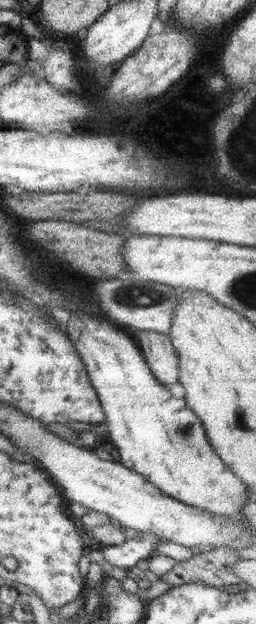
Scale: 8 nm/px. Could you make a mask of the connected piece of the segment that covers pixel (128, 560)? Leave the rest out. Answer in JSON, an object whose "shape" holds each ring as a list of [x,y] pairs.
{"shape":[[[142,533],[140,539],[129,539],[118,546],[107,546],[101,552],[112,566],[136,570],[136,564],[140,560],[150,559],[155,555],[155,548],[161,540],[155,534]]]}

